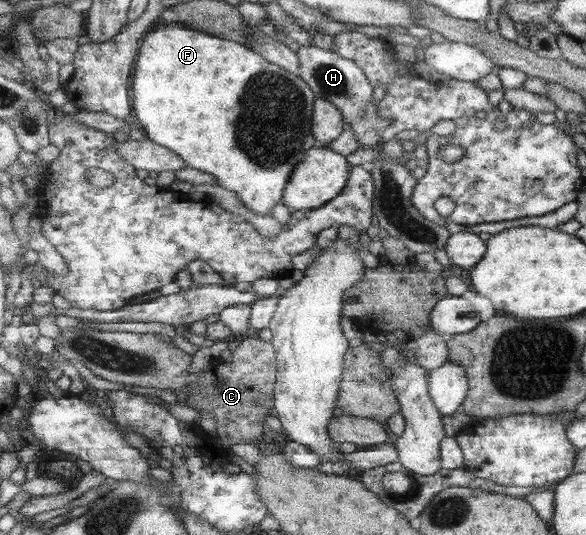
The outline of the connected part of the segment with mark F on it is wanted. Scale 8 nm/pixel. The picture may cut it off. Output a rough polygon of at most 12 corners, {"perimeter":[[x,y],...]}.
{"perimeter":[[146,33],[134,121],[270,216],[317,96],[244,43]]}

